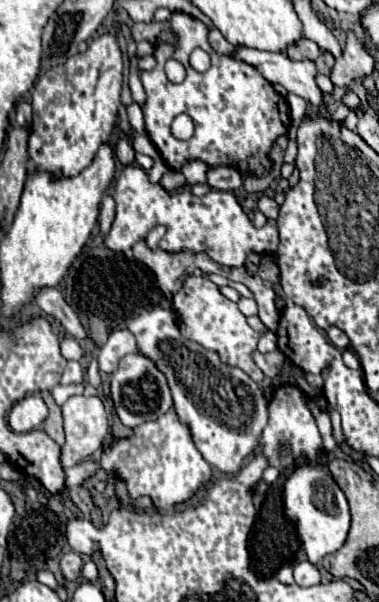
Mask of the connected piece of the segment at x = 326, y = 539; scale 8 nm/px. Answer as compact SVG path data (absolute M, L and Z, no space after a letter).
M315 465L297 467L285 483L283 501L285 501L285 513L289 521L297 527L303 549L311 563L317 565L325 555L335 553L343 547L347 533L349 533L349 523L351 523L349 505L347 505L343 491L331 479L325 467L321 465L319 467Z

